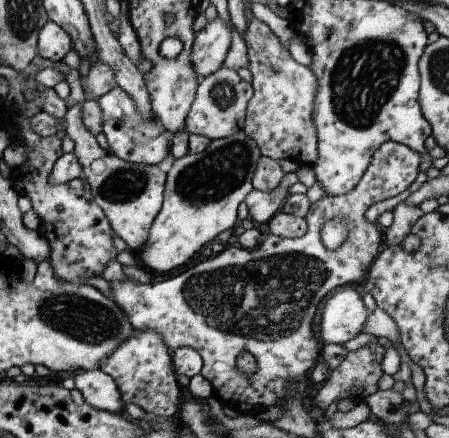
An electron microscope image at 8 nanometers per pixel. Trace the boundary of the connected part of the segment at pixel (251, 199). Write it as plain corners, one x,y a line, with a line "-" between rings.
296,171
284,173
280,184
270,192
262,192
252,189
245,198
248,207
248,218
254,222
269,222
269,220
280,210
283,202
288,196
288,188
295,182
298,182

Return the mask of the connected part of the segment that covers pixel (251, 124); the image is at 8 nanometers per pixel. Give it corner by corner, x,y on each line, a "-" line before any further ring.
256,17
249,20
244,39
249,58
247,68
253,76
253,95
247,104
243,130
256,141
264,157
274,160
290,158
300,166
312,168
318,156
317,132
313,123
317,91
315,74
307,66
299,65
289,50
282,48
268,24

